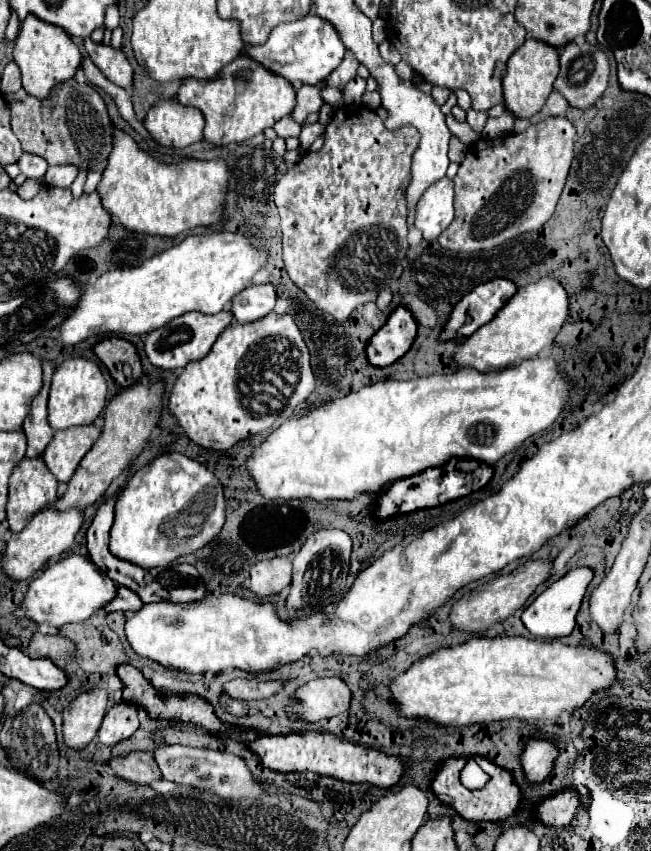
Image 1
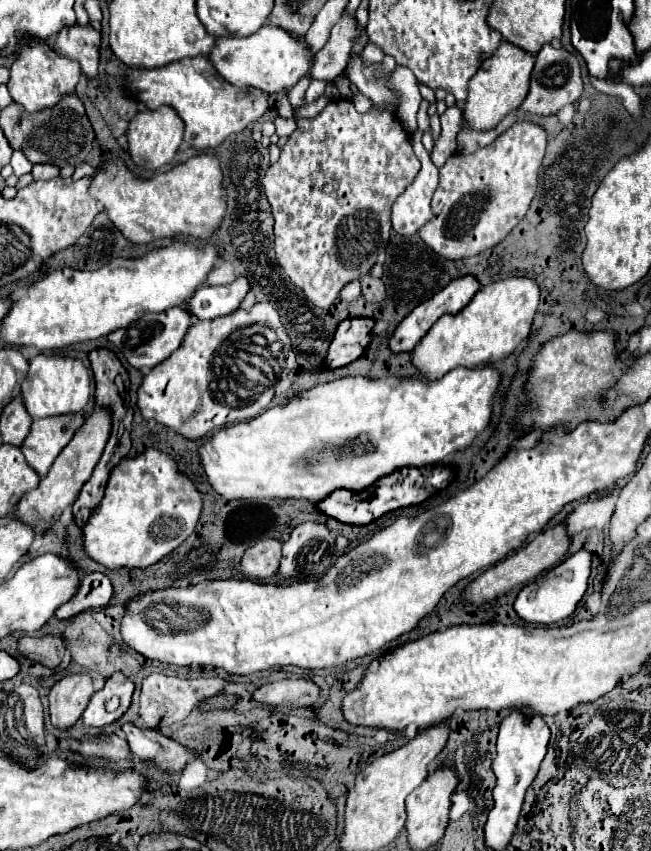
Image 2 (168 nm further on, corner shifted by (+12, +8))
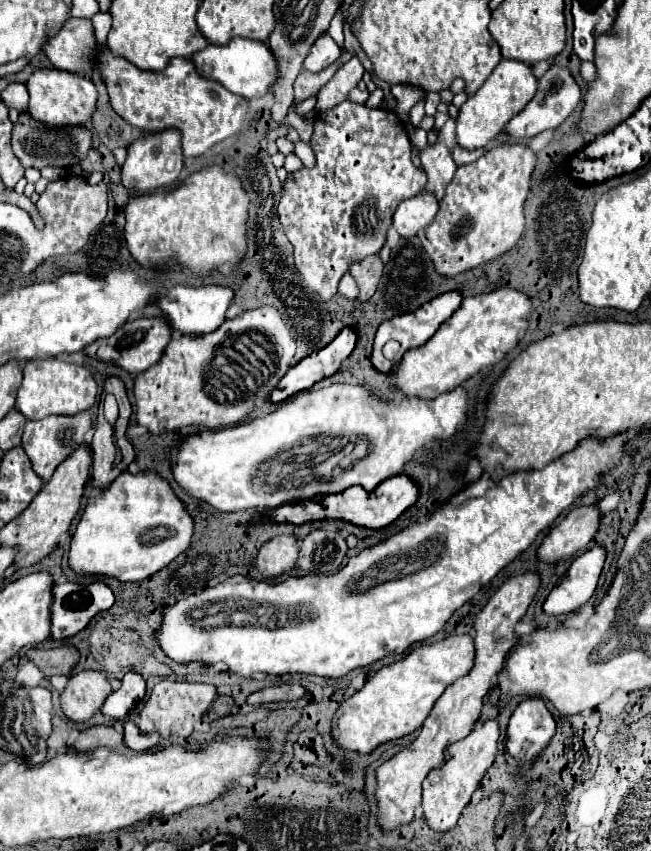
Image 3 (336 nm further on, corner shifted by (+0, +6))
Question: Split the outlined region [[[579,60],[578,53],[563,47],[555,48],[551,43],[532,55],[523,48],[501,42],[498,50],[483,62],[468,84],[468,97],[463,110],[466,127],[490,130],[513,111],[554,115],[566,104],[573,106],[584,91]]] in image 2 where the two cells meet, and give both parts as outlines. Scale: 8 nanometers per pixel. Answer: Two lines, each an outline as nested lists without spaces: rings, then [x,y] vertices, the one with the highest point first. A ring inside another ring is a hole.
[[[506,41],[501,42],[498,50],[483,62],[468,84],[468,97],[463,110],[466,127],[490,130],[495,128],[506,115],[518,111],[521,103],[527,99],[535,61],[536,55]]]
[[[551,43],[542,46],[539,52],[536,53],[527,99],[521,103],[518,111],[522,111],[523,114],[554,115],[566,104],[573,106],[584,91],[579,60],[578,53],[570,52],[563,47],[555,48]]]

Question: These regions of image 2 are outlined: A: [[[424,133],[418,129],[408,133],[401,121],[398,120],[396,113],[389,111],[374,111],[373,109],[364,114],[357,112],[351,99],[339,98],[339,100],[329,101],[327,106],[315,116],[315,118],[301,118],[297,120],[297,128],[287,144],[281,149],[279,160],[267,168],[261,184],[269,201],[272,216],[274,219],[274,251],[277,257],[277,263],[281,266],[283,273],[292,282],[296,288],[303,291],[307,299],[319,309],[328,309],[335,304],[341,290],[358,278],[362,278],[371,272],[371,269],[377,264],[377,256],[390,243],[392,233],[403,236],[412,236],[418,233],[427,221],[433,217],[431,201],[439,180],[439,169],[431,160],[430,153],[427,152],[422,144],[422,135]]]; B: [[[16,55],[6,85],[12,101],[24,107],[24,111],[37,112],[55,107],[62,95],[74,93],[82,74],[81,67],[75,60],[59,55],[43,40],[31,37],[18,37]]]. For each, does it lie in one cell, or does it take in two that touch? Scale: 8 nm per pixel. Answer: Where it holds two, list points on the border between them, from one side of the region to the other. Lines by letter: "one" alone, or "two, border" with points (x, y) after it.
A: two, border (410, 133), (409, 140), (420, 167), (408, 186), (392, 203), (390, 222), (394, 232)
B: one

